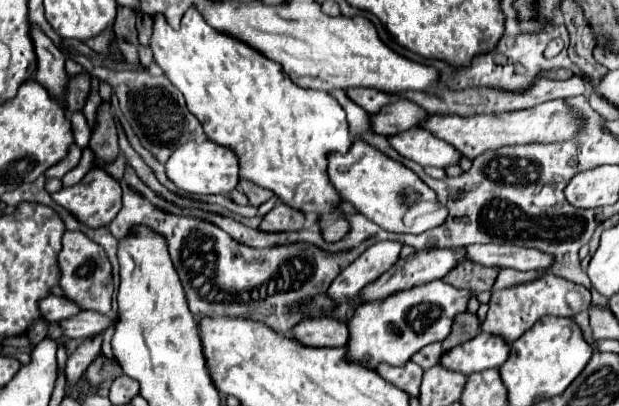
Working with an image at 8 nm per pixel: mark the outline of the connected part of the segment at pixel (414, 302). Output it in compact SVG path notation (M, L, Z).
M437 279L405 291L397 291L387 299L359 305L353 319L349 319L349 359L369 369L375 369L383 361L389 365L405 365L425 345L445 341L445 337L451 333L455 315L467 311L471 297L473 293L469 289L455 289L453 285Z

